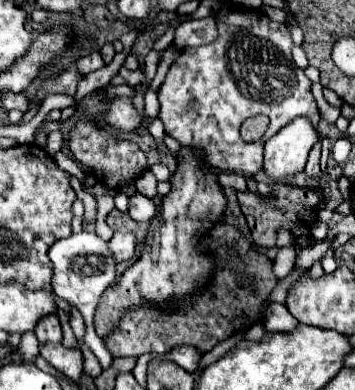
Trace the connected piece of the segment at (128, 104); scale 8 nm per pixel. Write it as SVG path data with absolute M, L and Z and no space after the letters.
M119 97L111 103L109 111L105 113L105 121L111 123L117 129L133 131L135 127L141 125L141 117L133 107L133 101L129 97Z

